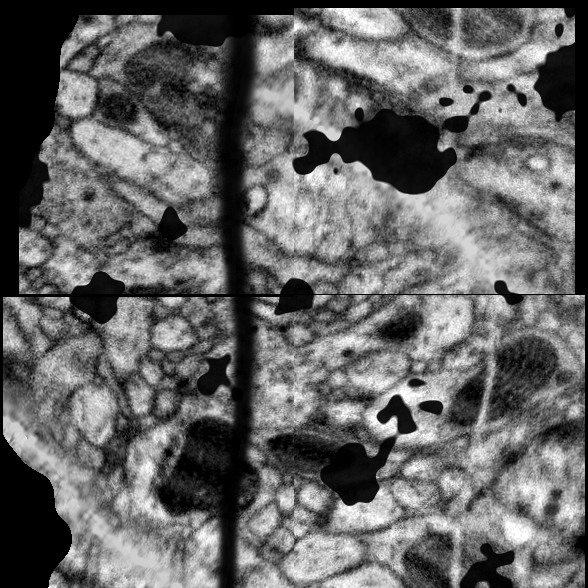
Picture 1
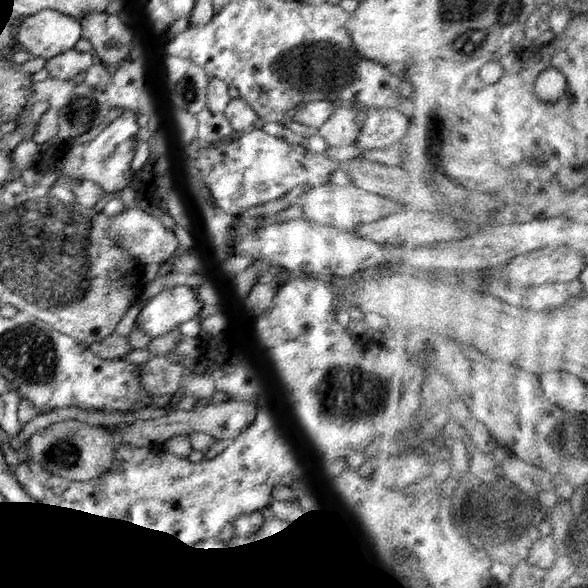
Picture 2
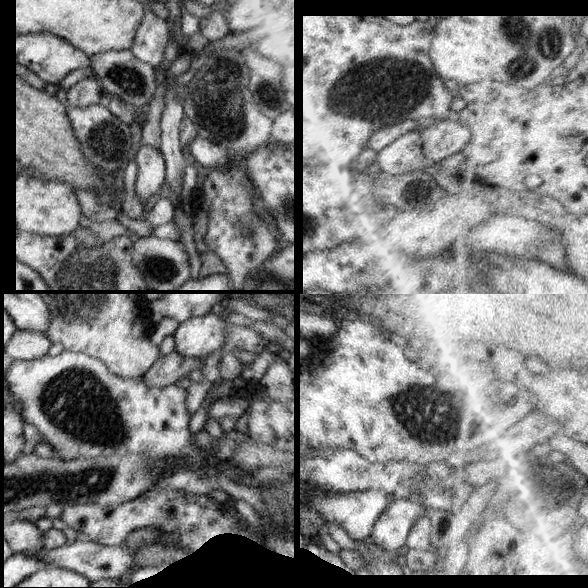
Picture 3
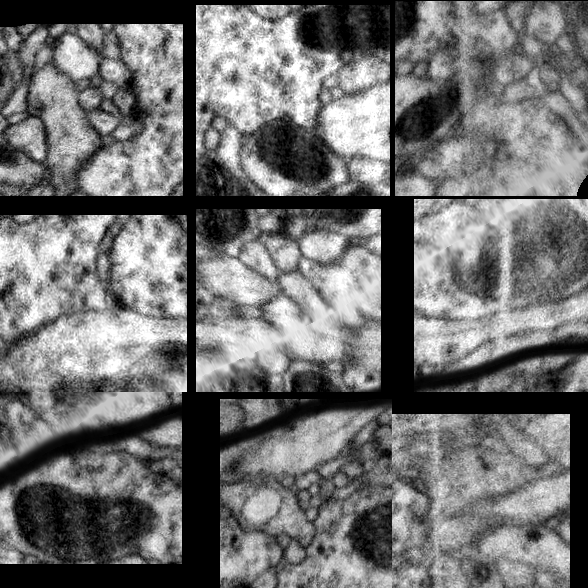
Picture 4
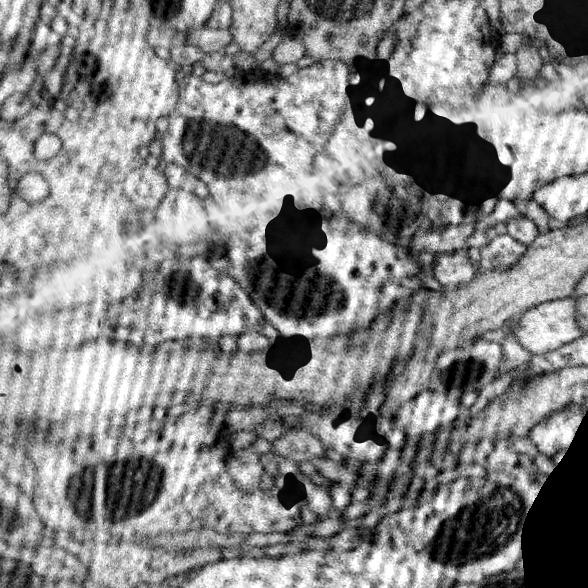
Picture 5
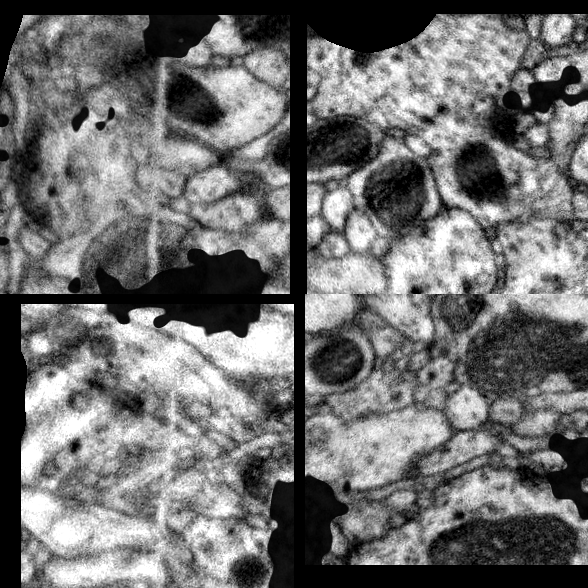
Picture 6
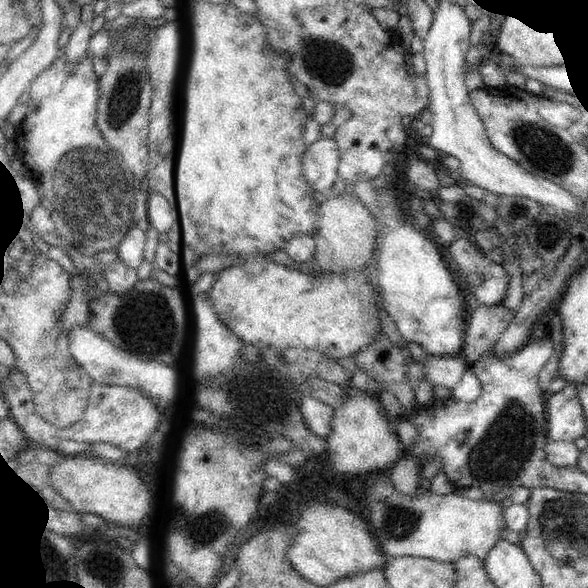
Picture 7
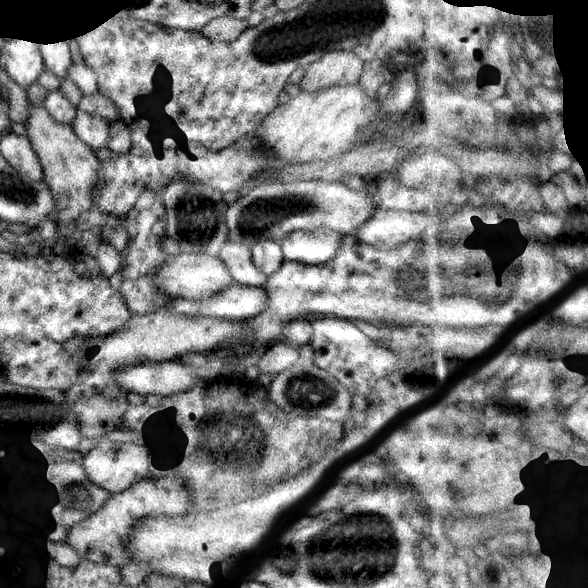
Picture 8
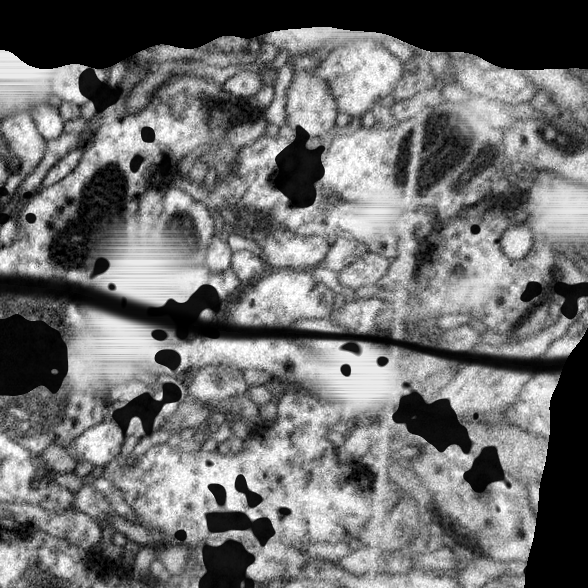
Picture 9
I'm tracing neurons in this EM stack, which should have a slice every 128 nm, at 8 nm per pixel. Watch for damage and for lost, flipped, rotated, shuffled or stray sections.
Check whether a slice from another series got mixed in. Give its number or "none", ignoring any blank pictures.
7

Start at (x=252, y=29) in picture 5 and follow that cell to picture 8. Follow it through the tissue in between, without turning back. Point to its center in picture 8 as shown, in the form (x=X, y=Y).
(x=331, y=70)

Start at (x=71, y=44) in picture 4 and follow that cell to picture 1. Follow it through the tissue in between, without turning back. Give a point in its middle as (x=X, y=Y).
(x=172, y=335)

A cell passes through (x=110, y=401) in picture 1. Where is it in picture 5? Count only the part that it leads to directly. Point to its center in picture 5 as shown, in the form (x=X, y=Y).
(x=569, y=197)

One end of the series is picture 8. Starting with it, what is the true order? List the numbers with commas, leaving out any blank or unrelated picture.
8, 4, 6, 1, 9, 2, 3, 5

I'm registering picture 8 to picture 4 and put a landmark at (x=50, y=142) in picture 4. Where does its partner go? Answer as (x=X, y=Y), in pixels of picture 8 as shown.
(x=38, y=160)

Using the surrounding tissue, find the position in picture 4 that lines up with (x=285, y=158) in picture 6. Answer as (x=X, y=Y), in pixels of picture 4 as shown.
(x=325, y=175)

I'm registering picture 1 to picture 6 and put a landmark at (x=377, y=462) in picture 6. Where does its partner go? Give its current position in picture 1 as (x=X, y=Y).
(x=280, y=234)

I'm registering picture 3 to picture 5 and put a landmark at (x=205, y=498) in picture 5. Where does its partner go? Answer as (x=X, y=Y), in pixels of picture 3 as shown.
(x=350, y=419)

